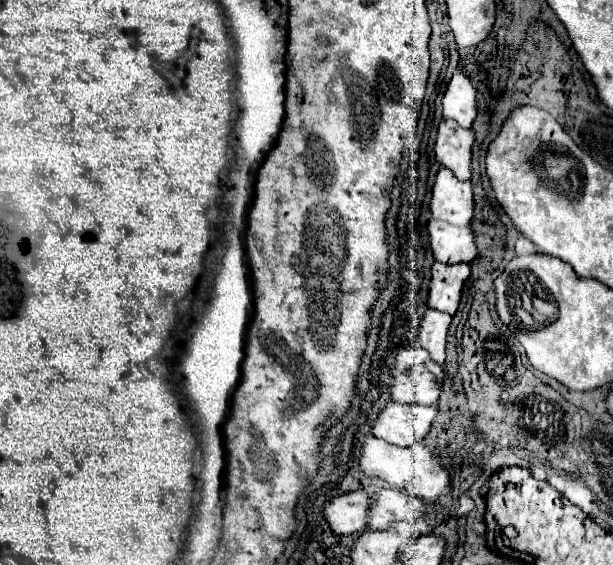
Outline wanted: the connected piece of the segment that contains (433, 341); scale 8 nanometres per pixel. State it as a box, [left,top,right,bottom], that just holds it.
[418,309,452,363]

